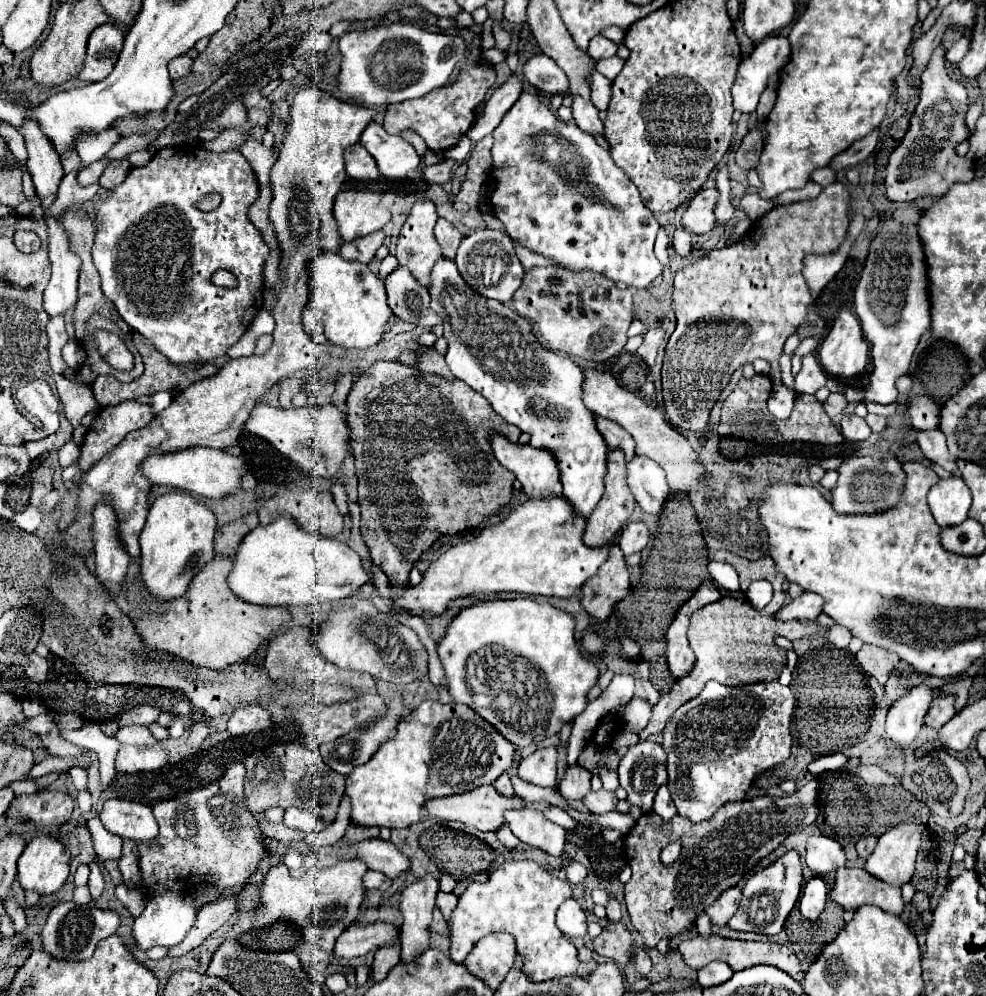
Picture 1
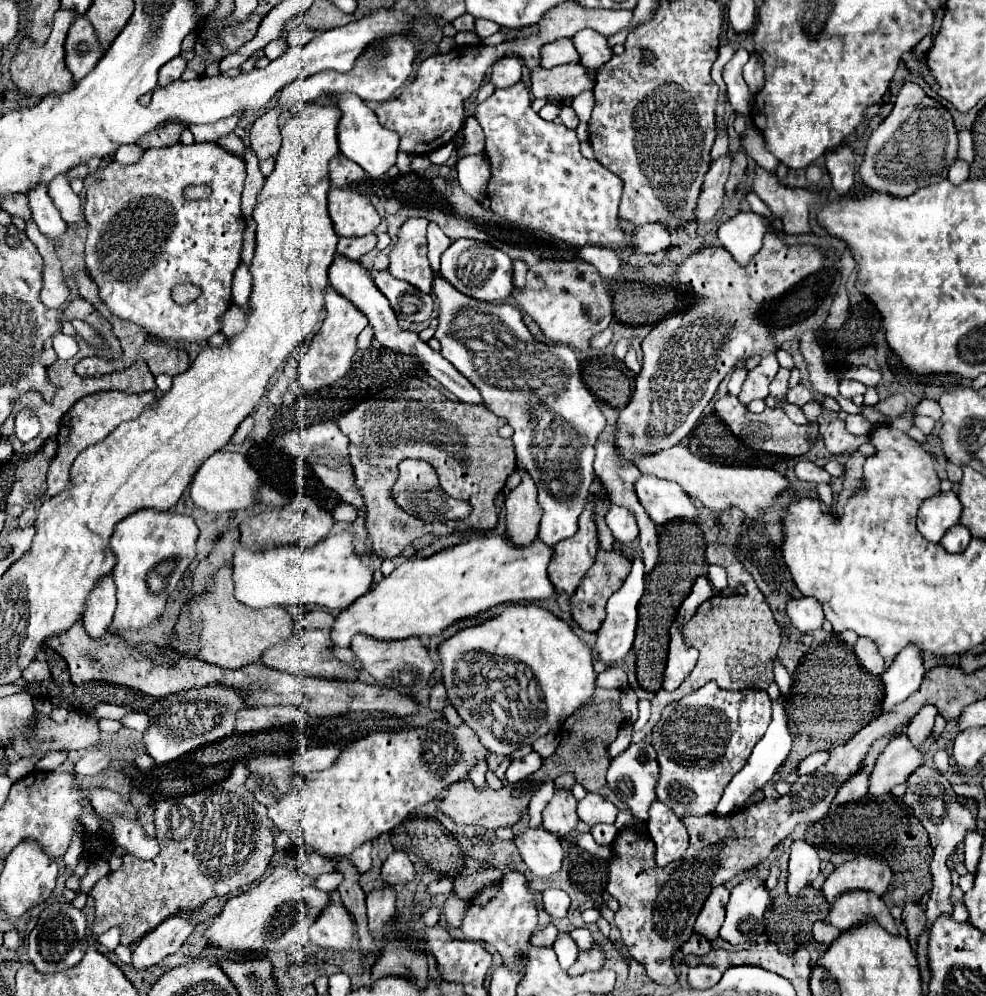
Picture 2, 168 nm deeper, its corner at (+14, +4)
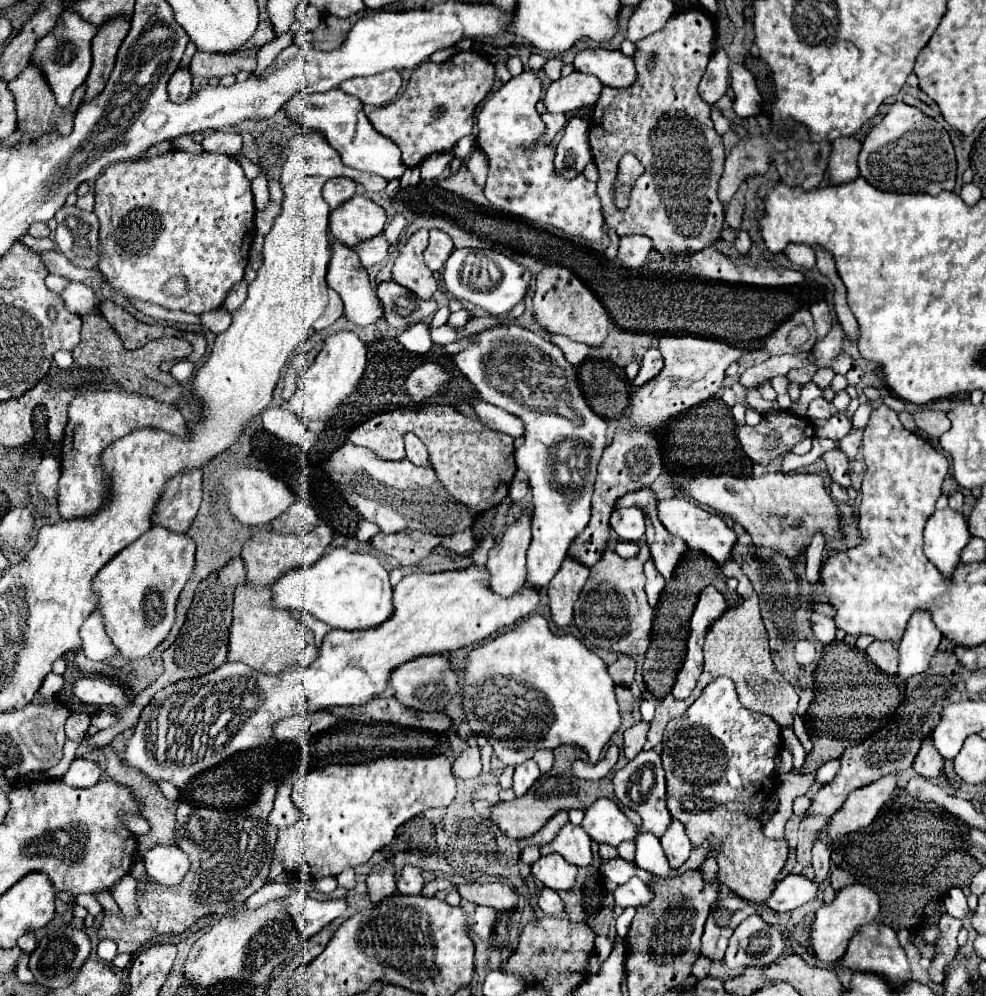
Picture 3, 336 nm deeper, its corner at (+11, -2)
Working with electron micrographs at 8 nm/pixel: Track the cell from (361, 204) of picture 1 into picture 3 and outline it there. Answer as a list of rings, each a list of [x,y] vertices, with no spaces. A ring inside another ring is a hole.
[[[353,196],[331,212],[329,228],[341,244],[353,248],[383,232],[385,210],[367,196]]]

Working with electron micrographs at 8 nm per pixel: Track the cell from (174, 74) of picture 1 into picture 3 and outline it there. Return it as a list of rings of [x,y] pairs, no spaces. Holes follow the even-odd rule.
[[[179,68],[171,76],[171,80],[167,84],[167,92],[169,92],[171,102],[185,102],[185,98],[189,98],[191,92],[193,92],[191,88],[193,86],[191,86],[191,74],[189,74],[189,70],[187,68]]]

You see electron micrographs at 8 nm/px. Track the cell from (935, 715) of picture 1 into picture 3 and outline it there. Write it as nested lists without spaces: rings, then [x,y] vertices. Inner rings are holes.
[[[929,736],[923,740],[921,750],[913,762],[913,770],[923,778],[937,778],[943,770],[943,758],[937,754],[937,750],[929,744]]]

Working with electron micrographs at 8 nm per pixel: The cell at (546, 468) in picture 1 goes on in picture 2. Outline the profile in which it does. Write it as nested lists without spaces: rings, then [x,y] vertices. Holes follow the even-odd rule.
[[[518,468],[518,472],[520,472],[522,480],[506,496],[506,532],[514,544],[530,544],[530,540],[534,540],[538,534],[542,508],[538,504],[538,488],[536,488],[534,480],[530,480],[530,474],[524,468]]]

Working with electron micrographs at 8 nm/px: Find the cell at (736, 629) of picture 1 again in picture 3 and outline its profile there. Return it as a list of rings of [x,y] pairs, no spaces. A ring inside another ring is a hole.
[[[727,562],[721,570],[723,570],[725,576],[735,576],[739,580],[737,592],[743,598],[743,604],[737,606],[737,608],[727,610],[709,628],[707,638],[705,638],[705,646],[703,646],[705,670],[701,674],[701,680],[697,682],[693,694],[687,700],[675,700],[669,694],[657,706],[655,718],[651,722],[651,730],[649,730],[649,736],[647,736],[647,742],[645,742],[645,750],[655,748],[663,740],[663,730],[665,730],[667,722],[677,718],[677,716],[681,716],[681,714],[685,714],[685,710],[689,708],[689,702],[697,700],[699,694],[703,692],[703,688],[709,682],[713,682],[715,678],[719,678],[719,676],[729,676],[735,682],[739,700],[741,700],[741,704],[745,708],[749,708],[751,712],[759,712],[759,714],[771,716],[781,730],[783,728],[793,728],[793,714],[797,710],[797,700],[799,698],[797,698],[793,686],[777,672],[777,668],[773,664],[773,658],[771,658],[771,652],[769,652],[769,642],[767,642],[767,630],[763,626],[761,612],[759,612],[759,597],[753,590],[749,578],[743,574],[743,570],[741,570],[741,566],[737,562]]]

